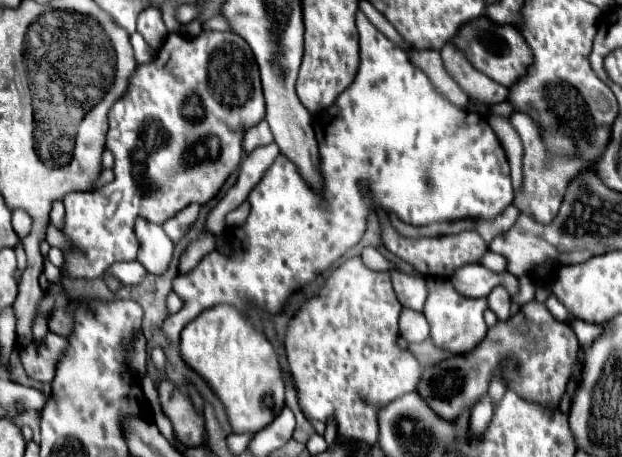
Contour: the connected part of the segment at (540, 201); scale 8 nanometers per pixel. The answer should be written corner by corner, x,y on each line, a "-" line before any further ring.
515,112
510,117
511,123
521,137
523,148
525,148
525,158
523,158
523,188
519,194
515,194
513,204
521,210
531,214
537,222
551,222
557,215
557,210
563,200
563,190
569,184
571,178
571,162
575,168
585,168
585,162
579,158
563,158
563,156
553,156
549,150
543,146
543,134
541,128
525,113

